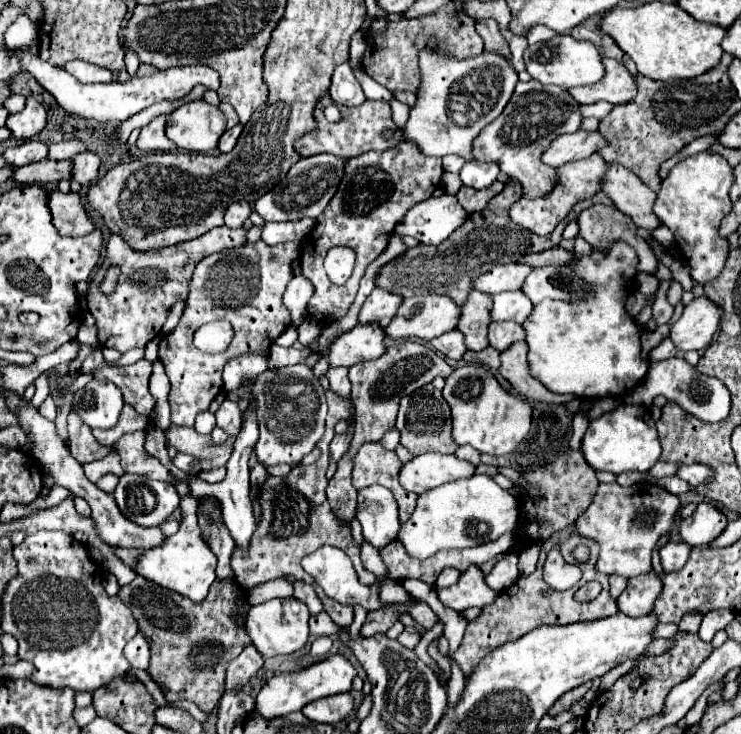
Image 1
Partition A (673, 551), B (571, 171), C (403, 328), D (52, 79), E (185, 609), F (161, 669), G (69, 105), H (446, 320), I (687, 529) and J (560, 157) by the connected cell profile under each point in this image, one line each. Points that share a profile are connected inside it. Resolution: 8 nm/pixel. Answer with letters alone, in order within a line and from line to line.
A
B
C H
D G
E F
I
J

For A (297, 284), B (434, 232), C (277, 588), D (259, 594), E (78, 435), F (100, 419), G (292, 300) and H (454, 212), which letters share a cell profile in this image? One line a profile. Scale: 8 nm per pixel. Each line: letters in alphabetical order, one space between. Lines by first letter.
A G
B H
C D
E
F

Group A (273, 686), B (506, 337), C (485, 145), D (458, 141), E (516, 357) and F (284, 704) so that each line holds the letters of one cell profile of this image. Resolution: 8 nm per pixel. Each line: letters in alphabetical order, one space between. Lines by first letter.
A F
B
C
D
E

